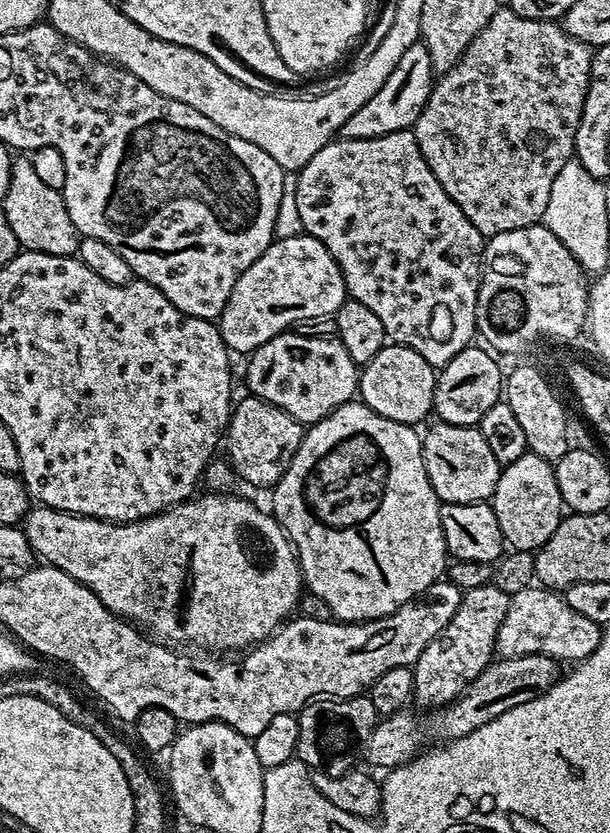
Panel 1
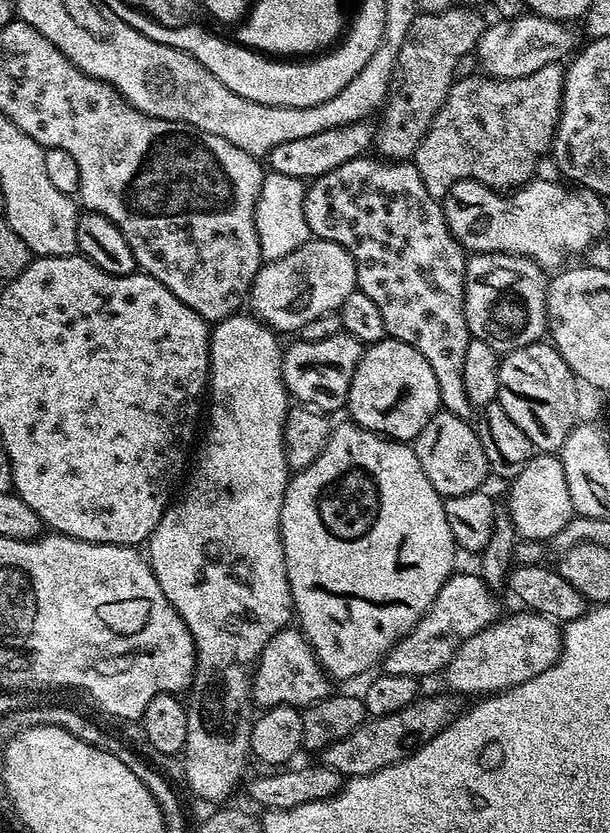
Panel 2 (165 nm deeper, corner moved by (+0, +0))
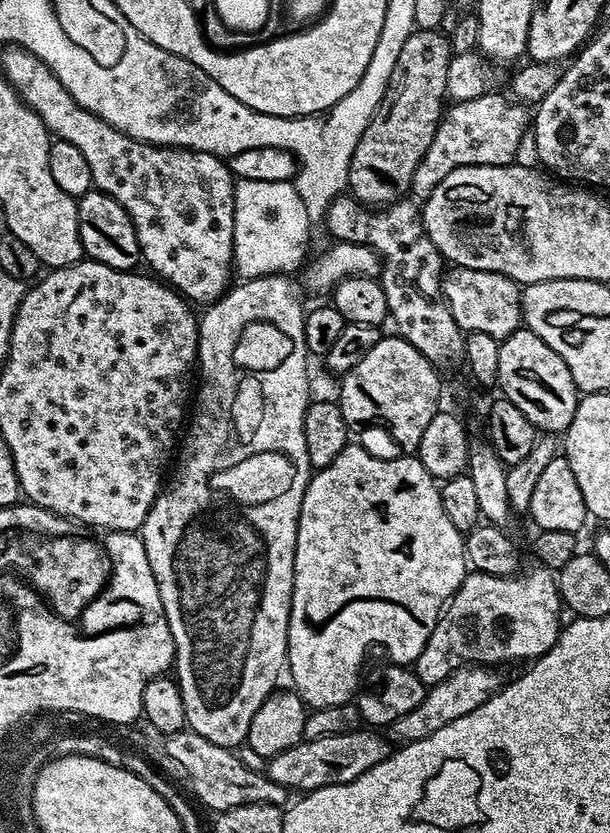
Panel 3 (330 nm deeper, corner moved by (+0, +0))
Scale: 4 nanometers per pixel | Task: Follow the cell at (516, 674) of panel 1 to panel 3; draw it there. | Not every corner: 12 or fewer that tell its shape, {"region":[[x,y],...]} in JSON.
{"region":[[376,730],[303,739],[267,761],[296,794],[354,782],[389,756]]}

